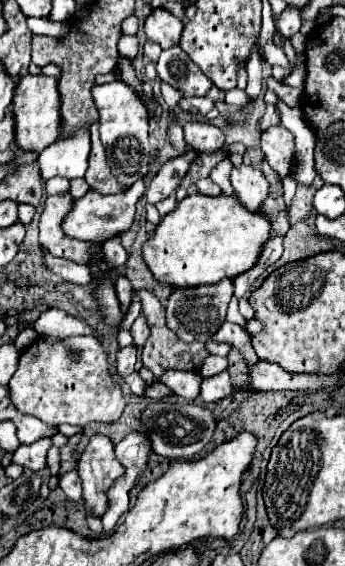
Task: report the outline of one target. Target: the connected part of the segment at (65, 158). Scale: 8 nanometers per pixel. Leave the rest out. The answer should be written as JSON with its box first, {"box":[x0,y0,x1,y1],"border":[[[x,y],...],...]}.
{"box":[40,130,90,182],"border":[[[80,130],[70,140],[60,140],[50,144],[40,152],[40,176],[48,182],[54,176],[62,178],[82,178],[88,168],[88,154],[90,154],[90,134]]]}

